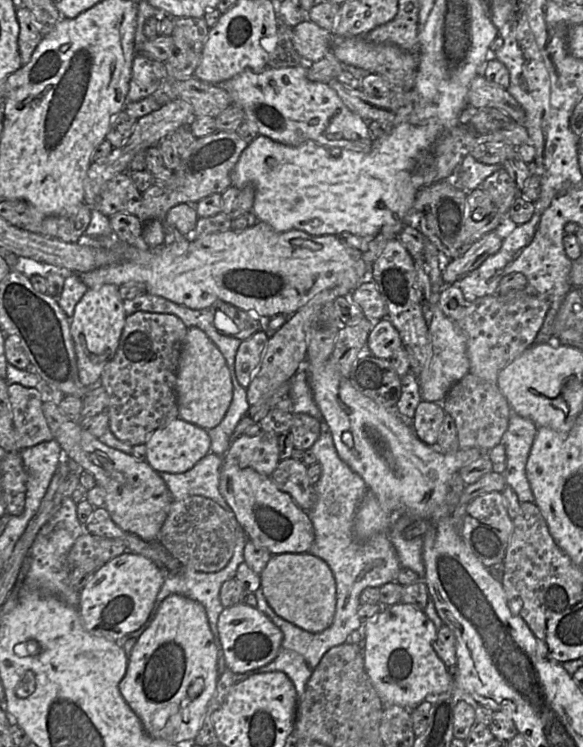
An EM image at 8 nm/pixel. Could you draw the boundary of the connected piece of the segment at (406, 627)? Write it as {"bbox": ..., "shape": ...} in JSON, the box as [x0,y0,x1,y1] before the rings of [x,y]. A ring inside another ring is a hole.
{"bbox":[364,602,454,711],"shape":[[[401,602],[384,605],[374,618],[364,622],[365,670],[384,706],[399,705],[410,711],[423,701],[429,701],[453,689],[454,676],[449,673],[448,667],[433,647],[437,631],[438,629],[423,610]]]}

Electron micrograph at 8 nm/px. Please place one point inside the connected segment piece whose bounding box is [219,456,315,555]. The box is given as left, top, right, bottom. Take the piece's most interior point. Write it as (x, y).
(270, 518)

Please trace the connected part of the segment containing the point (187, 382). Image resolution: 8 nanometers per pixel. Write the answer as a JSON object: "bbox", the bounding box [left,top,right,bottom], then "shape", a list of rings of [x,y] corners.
{"bbox":[175,327,233,430],"shape":[[[189,327],[183,342],[175,381],[178,415],[206,430],[224,418],[233,397],[233,384],[224,356],[198,327]]]}

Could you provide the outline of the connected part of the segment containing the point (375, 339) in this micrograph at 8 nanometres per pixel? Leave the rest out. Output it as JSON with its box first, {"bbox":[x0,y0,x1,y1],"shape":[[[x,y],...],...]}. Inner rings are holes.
{"bbox":[367,318,403,360],"shape":[[[383,318],[374,323],[367,340],[367,352],[390,360],[400,347],[403,347],[400,334],[389,319]]]}

